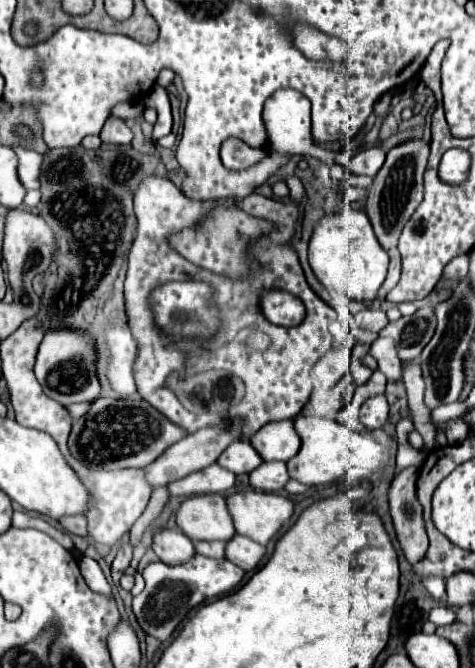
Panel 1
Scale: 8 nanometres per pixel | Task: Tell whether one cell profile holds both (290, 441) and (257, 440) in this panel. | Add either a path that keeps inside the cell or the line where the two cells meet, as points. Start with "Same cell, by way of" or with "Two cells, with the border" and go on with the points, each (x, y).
Same cell, by way of (265, 436)

